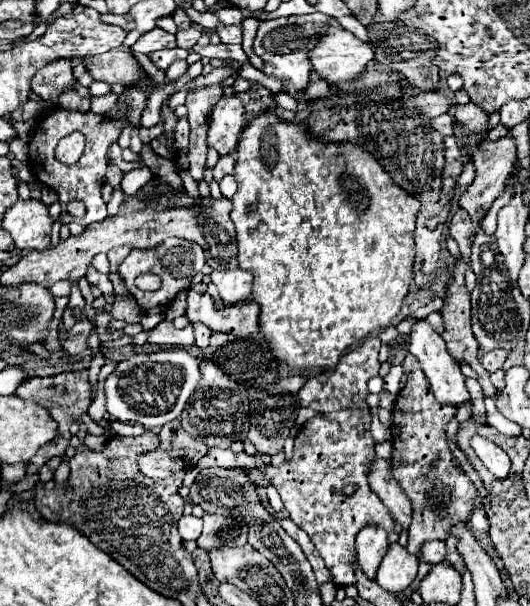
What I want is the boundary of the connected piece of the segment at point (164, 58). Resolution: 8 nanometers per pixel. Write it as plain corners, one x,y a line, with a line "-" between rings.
175,47
175,49
161,49
161,51
155,51
149,58
155,66
160,69
167,70
169,66
177,60
185,60
189,52
181,47

